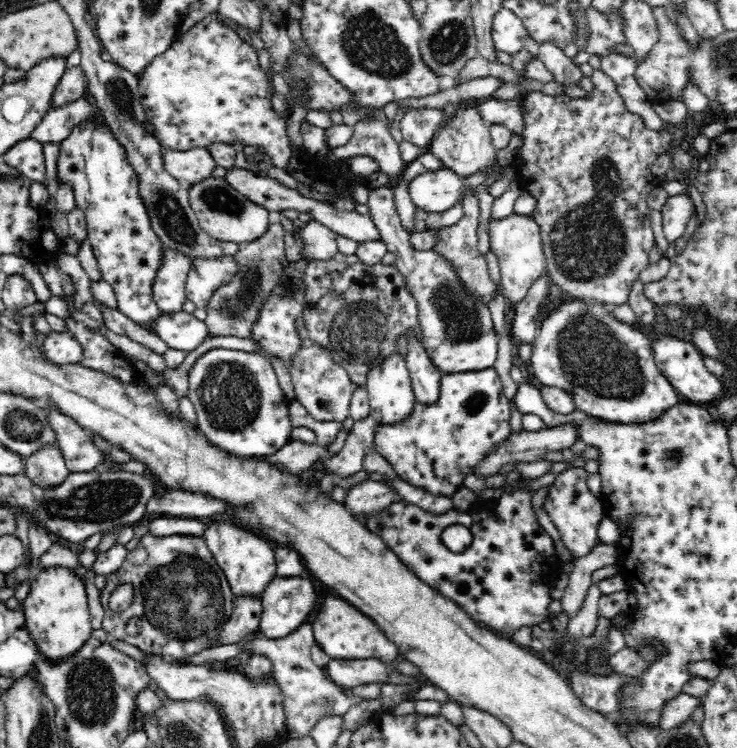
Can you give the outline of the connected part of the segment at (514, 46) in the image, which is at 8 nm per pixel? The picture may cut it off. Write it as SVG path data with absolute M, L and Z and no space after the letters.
M502 7L492 21L492 41L498 51L513 55L524 49L525 37L528 35L522 20L514 11Z

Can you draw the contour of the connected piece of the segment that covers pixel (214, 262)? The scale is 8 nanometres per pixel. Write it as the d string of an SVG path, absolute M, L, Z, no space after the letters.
M234 257L194 259L184 288L187 298L198 309L206 310L215 290L228 284L236 274L238 265Z

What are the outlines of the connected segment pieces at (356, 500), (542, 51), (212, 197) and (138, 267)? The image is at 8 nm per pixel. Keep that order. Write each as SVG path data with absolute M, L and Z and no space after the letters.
M370 478L347 490L345 505L354 516L377 516L395 500L395 489L389 481Z
M543 42L539 46L536 58L540 59L546 69L554 74L554 81L564 86L564 93L569 97L586 96L586 92L579 84L582 77L580 67L577 67L560 47L556 47L554 43Z
M208 177L188 186L188 189L190 206L194 209L199 225L212 239L235 244L250 243L260 239L271 225L268 219L270 211L238 192L225 177Z
M92 120L82 121L74 126L72 132L62 142L59 142L59 147L57 182L71 186L76 206L84 211L88 225L87 239L96 255L102 280L108 282L114 289L119 313L123 313L144 330L152 332L154 322L158 321L163 314L154 301L152 288L157 273L163 266L165 245L152 228L146 203L140 197L140 179L138 179L136 169L126 159L126 149L112 135L106 123L97 124Z

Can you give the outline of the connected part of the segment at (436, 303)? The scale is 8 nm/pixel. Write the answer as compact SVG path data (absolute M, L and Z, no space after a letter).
M382 185L378 188L369 189L367 204L370 212L369 216L376 224L376 229L380 232L382 243L386 244L387 250L396 255L396 267L404 277L404 283L408 293L412 295L414 301L418 303L418 321L421 327L421 340L423 341L426 353L430 355L432 363L443 374L456 374L466 371L485 370L494 367L494 362L498 358L498 334L492 323L492 316L489 304L481 302L466 289L462 280L459 280L457 272L452 264L433 250L416 251L410 243L410 234L404 229L400 215L396 210L393 197L393 189L390 185Z

